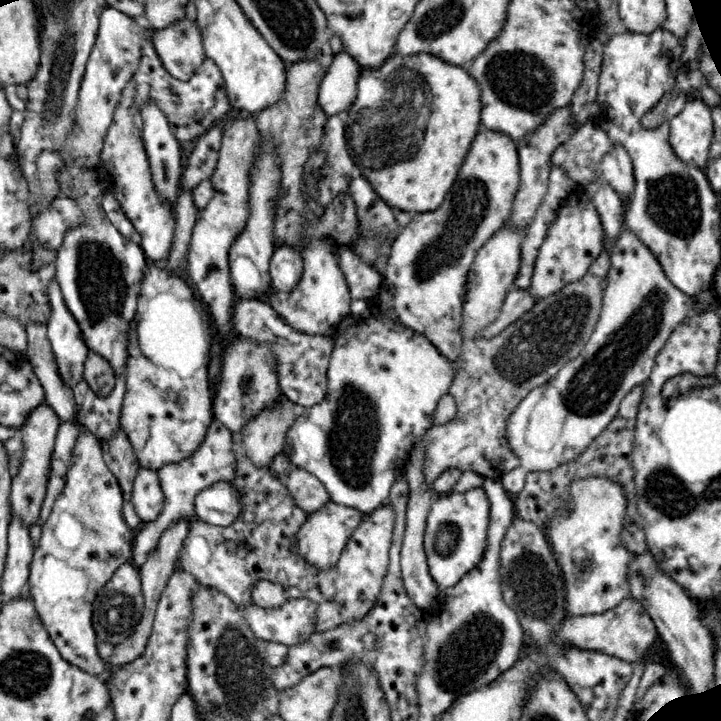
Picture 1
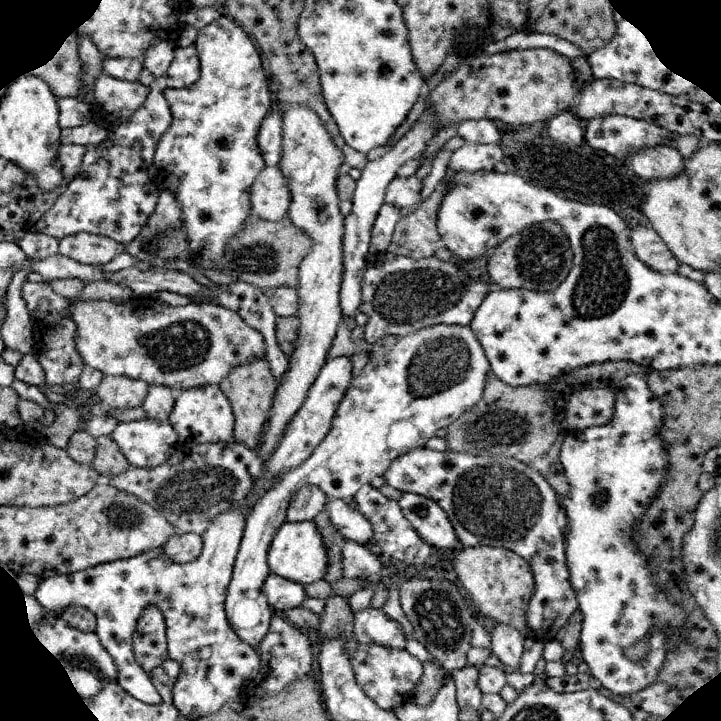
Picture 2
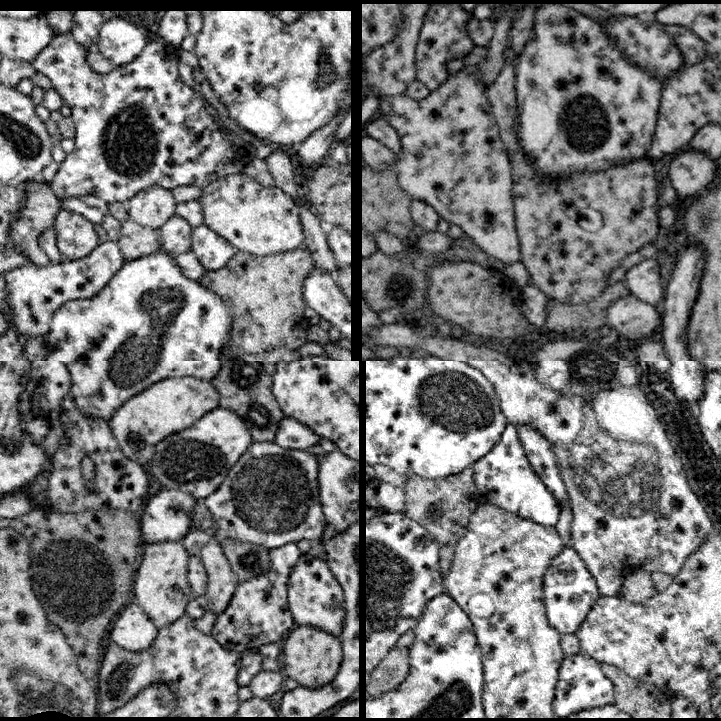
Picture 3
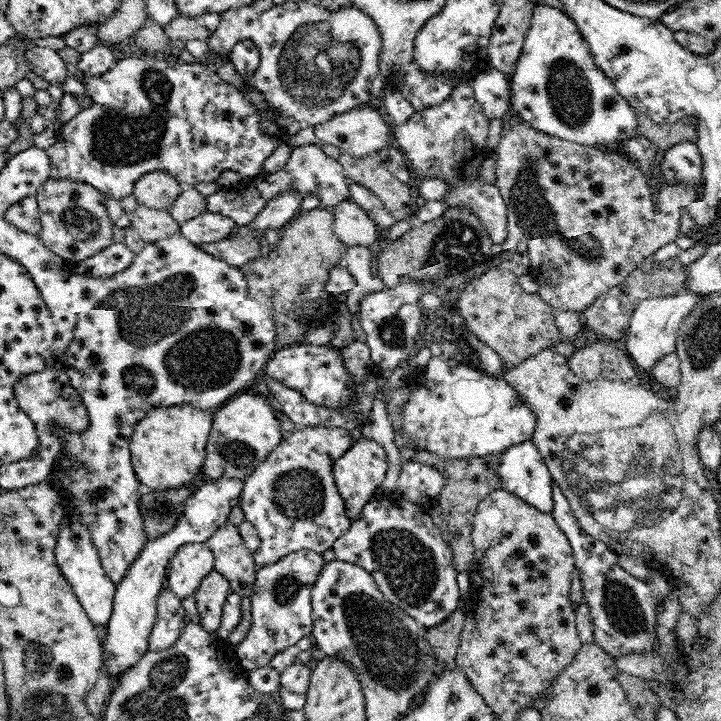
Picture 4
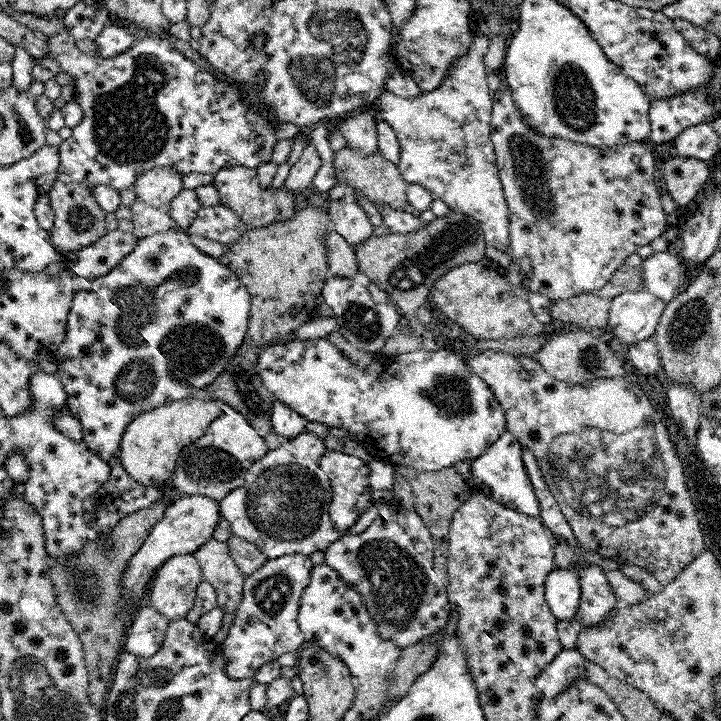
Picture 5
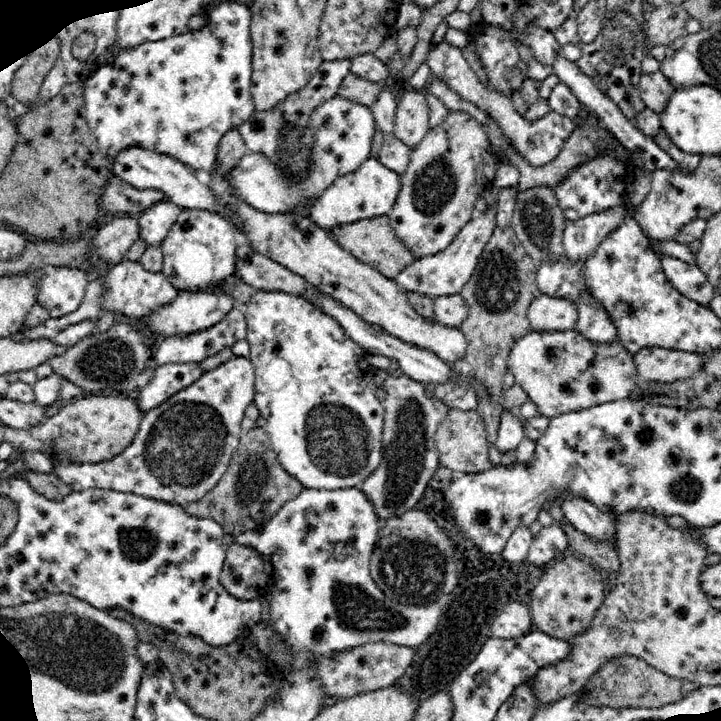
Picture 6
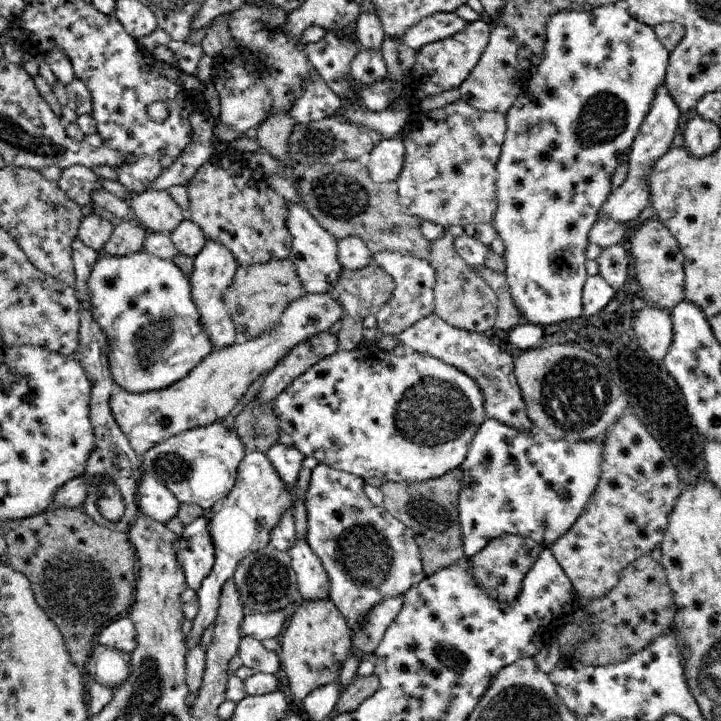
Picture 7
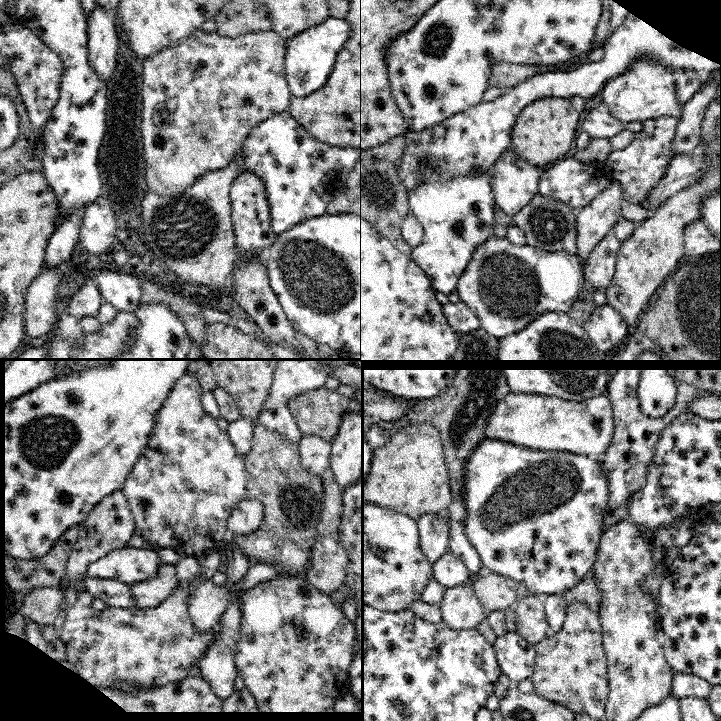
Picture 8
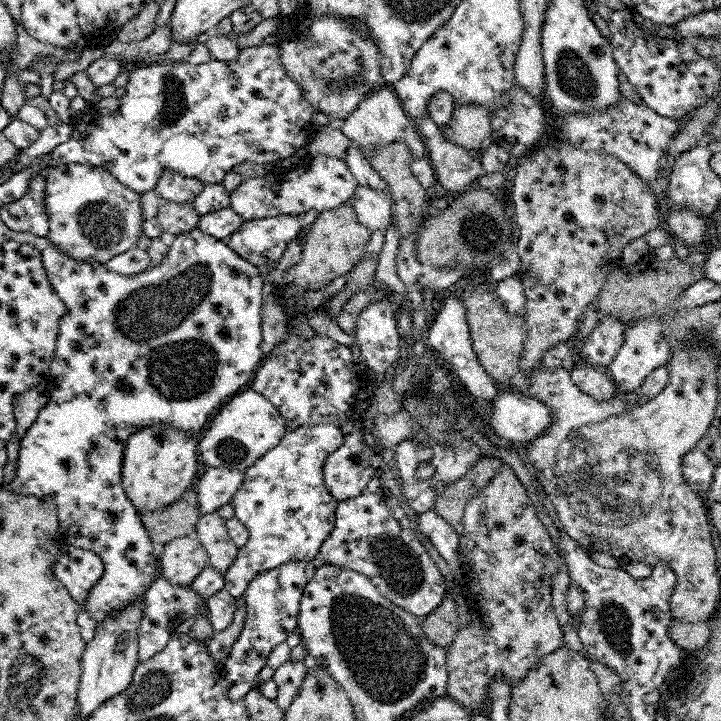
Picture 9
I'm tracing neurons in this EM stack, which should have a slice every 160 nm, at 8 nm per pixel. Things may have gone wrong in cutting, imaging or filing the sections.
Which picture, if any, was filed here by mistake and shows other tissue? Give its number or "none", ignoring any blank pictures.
1

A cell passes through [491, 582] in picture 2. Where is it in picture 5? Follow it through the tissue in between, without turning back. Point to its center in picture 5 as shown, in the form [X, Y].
[329, 686]

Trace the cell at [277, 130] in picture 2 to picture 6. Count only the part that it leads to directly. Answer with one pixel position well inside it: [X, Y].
[594, 324]

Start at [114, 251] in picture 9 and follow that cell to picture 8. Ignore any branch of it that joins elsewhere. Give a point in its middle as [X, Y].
[532, 627]

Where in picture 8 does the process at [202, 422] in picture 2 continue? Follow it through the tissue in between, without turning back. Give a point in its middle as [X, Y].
[433, 529]

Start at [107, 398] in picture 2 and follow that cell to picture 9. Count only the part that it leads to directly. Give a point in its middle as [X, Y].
[174, 188]

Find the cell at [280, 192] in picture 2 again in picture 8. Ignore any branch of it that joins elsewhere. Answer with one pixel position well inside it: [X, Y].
[246, 517]

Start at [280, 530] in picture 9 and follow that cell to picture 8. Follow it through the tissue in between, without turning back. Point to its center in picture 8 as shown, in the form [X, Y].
[506, 284]

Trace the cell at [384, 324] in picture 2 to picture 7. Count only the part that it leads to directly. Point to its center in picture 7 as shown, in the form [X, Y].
[492, 367]

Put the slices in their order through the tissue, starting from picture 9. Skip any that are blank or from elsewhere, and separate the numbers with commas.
9, 4, 5, 3, 8, 7, 6, 2

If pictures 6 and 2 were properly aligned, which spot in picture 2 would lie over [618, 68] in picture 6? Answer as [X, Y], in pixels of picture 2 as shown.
[4, 204]

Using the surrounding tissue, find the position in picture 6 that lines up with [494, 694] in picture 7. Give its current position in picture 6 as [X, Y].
[109, 617]

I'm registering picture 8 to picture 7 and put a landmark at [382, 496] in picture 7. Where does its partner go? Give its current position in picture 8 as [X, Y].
[408, 231]

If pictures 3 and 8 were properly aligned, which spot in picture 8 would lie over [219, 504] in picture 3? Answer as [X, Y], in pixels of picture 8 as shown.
[554, 302]

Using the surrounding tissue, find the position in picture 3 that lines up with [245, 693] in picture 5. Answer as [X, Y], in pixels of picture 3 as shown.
[237, 683]

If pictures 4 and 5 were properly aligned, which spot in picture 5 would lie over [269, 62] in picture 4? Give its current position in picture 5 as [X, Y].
[276, 54]

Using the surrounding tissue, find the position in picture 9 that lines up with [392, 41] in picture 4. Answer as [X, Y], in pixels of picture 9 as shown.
[405, 39]

